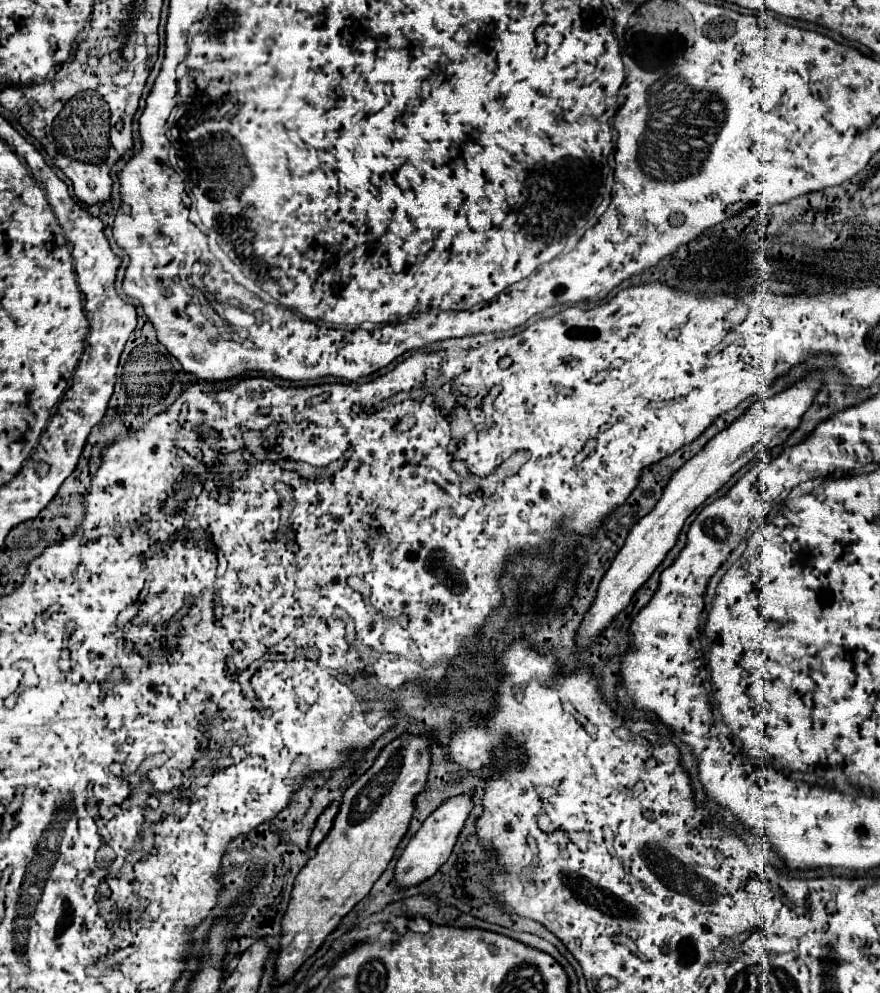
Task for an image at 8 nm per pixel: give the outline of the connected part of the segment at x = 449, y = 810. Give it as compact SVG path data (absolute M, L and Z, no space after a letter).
M458 795L458 797L448 799L444 805L440 805L440 807L424 821L424 825L422 825L420 831L408 841L404 853L400 855L400 859L398 859L398 863L396 863L396 871L394 871L396 887L400 887L400 889L414 887L414 885L422 883L424 879L430 879L430 877L446 863L446 859L450 857L452 847L454 847L454 843L456 843L456 837L458 837L458 833L462 831L462 825L464 825L464 821L468 819L470 811L472 811L472 799L470 799L470 795Z

